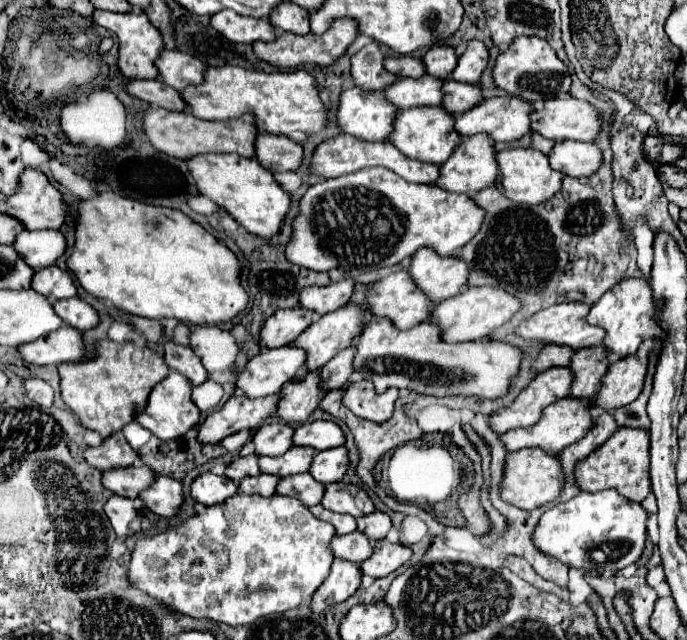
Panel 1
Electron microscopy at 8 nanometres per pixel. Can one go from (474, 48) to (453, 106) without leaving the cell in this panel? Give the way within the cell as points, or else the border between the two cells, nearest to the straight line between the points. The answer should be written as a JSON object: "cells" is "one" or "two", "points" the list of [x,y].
{"cells":"two","points":[[450,79],[453,79],[455,82],[462,82],[466,85],[473,85],[474,83],[478,83]]}

